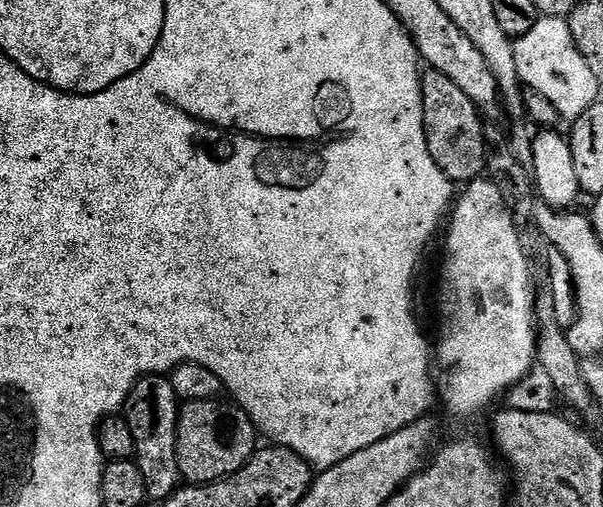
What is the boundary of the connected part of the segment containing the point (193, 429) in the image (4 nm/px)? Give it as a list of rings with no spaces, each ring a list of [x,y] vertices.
[[[205,399],[181,404],[178,412],[178,474],[191,484],[215,483],[227,475],[235,475],[256,454],[254,422],[245,411],[222,402]]]

